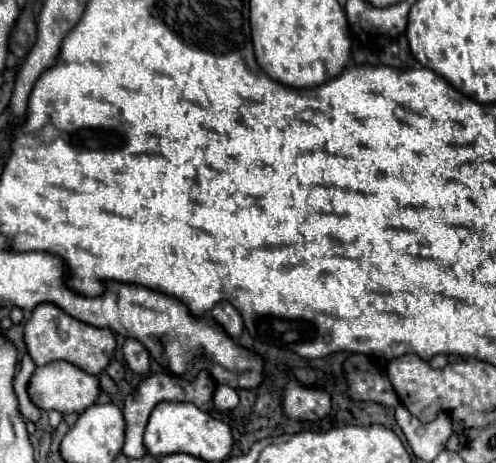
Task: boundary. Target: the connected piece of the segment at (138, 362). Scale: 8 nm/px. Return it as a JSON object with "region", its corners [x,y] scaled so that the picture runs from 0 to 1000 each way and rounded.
{"region":[[[256,732],[248,745],[248,767],[252,767],[252,784],[260,788],[264,801],[280,806],[280,810],[296,810],[300,806],[300,762],[296,754],[276,737],[276,732]]]}

